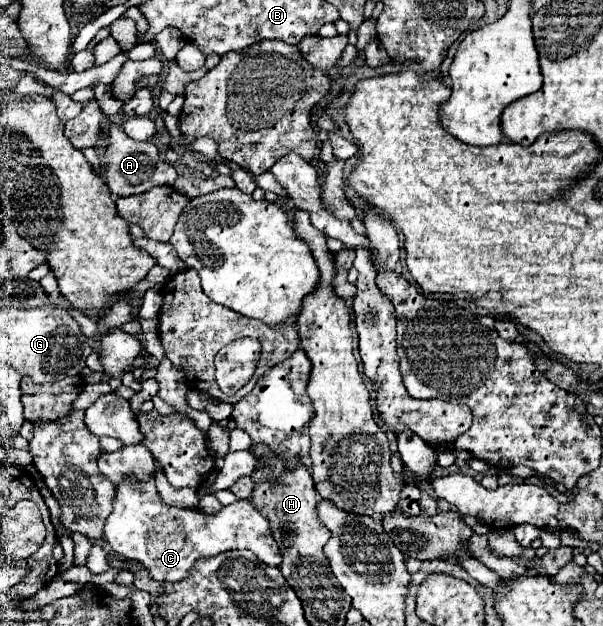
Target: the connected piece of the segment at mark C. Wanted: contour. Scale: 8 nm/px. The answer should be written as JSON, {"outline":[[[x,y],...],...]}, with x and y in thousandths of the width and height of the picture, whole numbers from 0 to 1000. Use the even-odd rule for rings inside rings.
{"outline":[[[255,759],[239,768],[206,762],[192,775],[186,819],[176,829],[169,861],[199,887],[229,893],[259,928],[292,931],[318,912],[322,899],[381,877],[415,877],[434,899],[464,903],[464,874],[448,851],[444,832],[418,810],[411,797],[375,807],[358,823],[342,823],[332,813],[295,813],[272,804],[259,784]]]}

